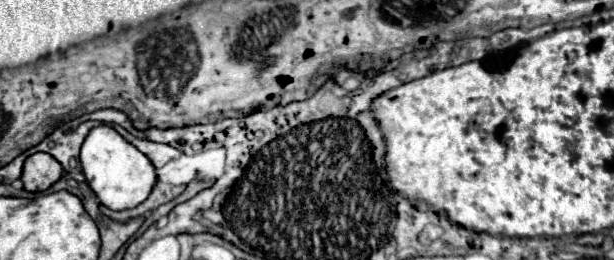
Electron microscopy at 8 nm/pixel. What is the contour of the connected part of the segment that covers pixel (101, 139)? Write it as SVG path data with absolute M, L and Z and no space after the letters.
M97 125L89 131L89 135L83 141L79 161L83 167L83 175L89 187L93 189L93 193L99 197L99 201L105 207L113 211L137 207L139 203L143 203L149 197L153 185L157 183L153 163L135 145L123 139L109 125Z

